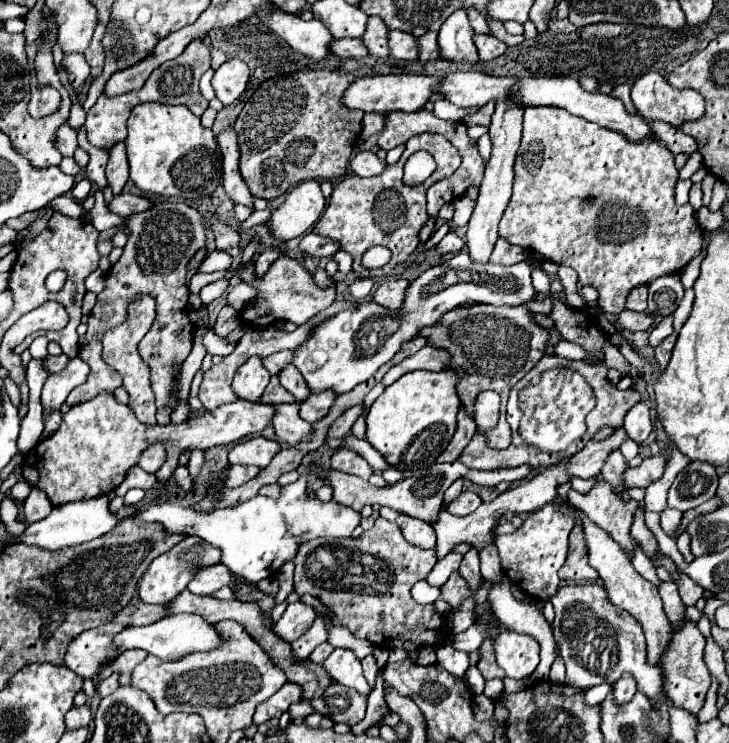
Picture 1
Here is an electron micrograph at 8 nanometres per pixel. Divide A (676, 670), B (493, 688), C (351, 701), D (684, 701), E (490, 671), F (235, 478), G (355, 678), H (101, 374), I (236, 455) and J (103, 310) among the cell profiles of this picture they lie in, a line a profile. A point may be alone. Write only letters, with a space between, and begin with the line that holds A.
A D
B
C
E
F
G
H J
I

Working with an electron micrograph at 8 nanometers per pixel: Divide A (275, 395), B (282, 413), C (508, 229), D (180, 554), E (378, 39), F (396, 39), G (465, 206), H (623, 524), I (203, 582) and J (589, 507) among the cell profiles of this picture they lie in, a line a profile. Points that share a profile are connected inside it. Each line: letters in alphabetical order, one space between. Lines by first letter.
A
B
C
D
E
F
G
H J
I

